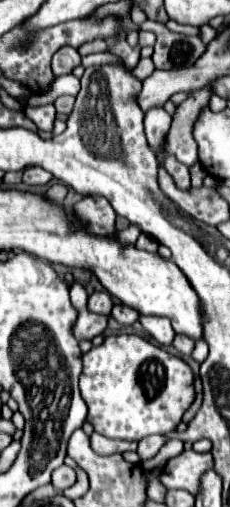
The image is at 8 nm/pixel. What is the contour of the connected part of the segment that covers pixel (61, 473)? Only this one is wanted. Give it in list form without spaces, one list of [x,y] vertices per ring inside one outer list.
[[[62,465],[52,473],[52,483],[58,489],[68,489],[68,487],[72,487],[76,483],[76,471],[72,467],[68,467],[68,465]]]

